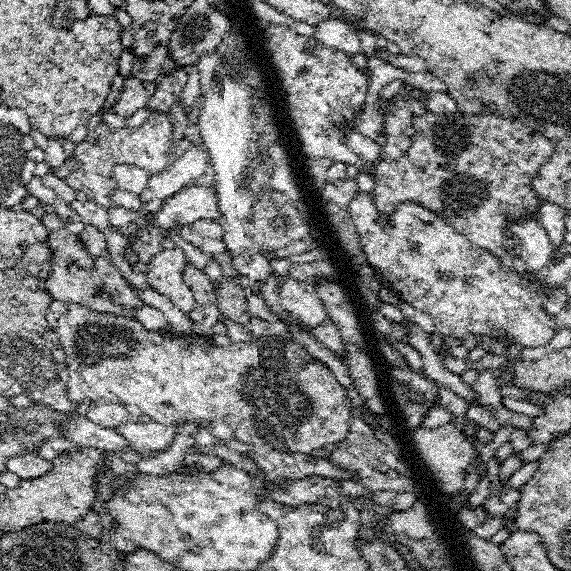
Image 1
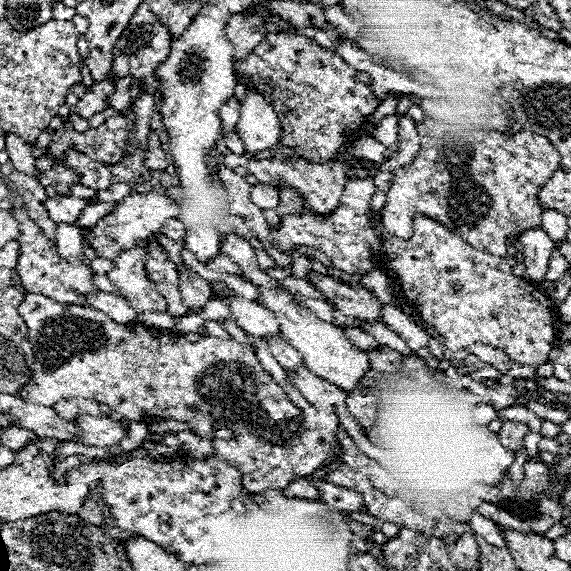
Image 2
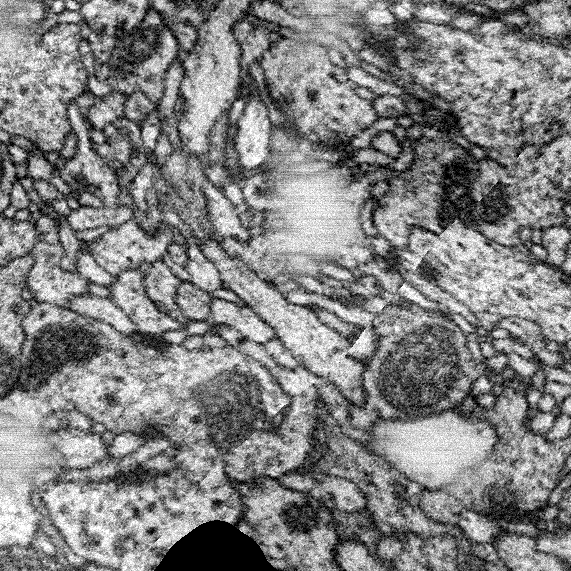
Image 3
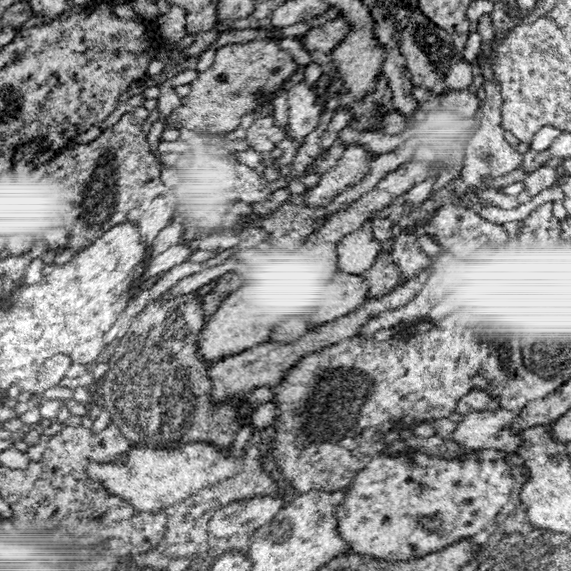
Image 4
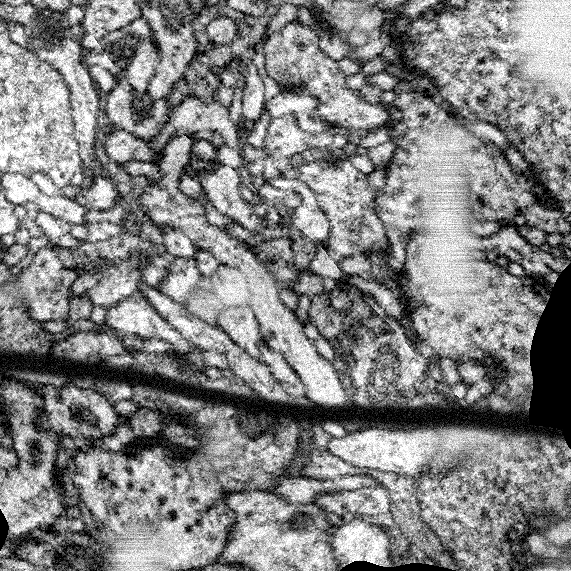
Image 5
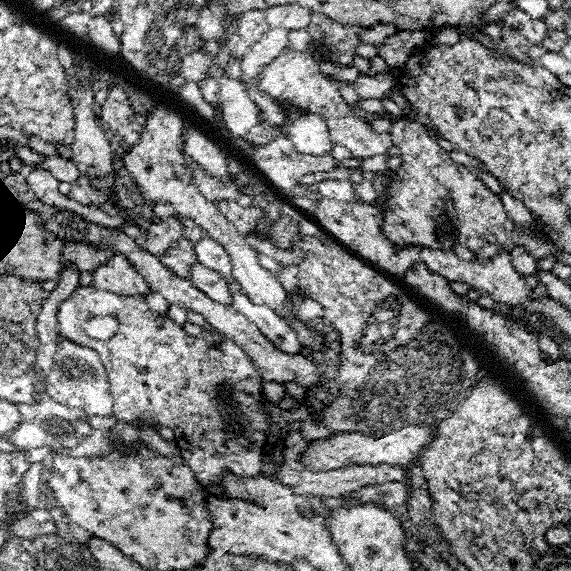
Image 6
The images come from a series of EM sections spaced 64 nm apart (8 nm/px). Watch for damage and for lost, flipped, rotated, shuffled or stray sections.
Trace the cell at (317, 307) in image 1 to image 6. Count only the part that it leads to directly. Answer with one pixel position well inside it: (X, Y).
(208, 281)

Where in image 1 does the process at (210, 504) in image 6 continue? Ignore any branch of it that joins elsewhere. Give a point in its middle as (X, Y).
(318, 554)

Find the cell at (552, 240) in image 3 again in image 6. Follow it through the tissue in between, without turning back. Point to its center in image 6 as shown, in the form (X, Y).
(527, 265)

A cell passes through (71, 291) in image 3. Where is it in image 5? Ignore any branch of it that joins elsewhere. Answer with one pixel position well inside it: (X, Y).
(44, 283)

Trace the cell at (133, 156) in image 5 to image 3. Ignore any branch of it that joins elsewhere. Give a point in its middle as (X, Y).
(106, 111)

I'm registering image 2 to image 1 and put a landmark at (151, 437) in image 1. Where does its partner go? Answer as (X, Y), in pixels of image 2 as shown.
(121, 431)

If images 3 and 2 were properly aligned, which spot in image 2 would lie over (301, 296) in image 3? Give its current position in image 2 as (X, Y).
(301, 289)

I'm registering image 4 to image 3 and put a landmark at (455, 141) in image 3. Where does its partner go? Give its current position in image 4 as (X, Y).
(113, 122)

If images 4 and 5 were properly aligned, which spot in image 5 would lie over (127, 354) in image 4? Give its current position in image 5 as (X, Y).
(437, 394)

